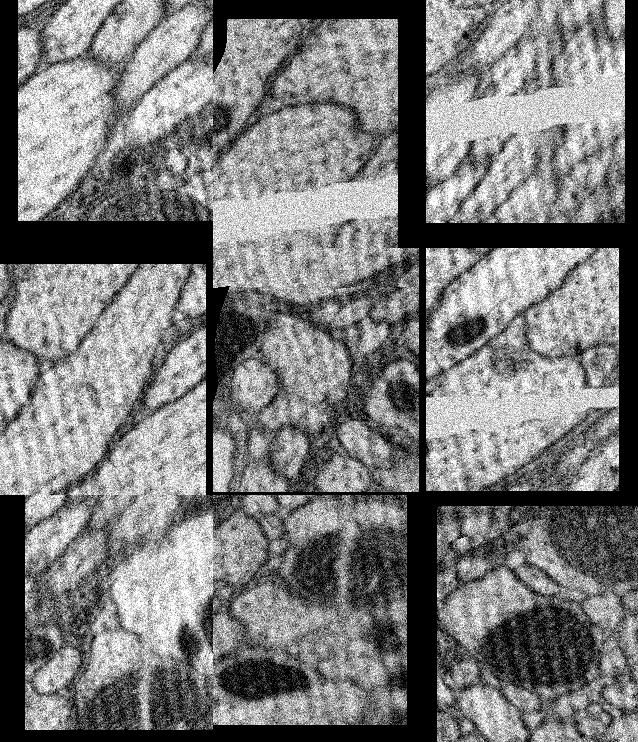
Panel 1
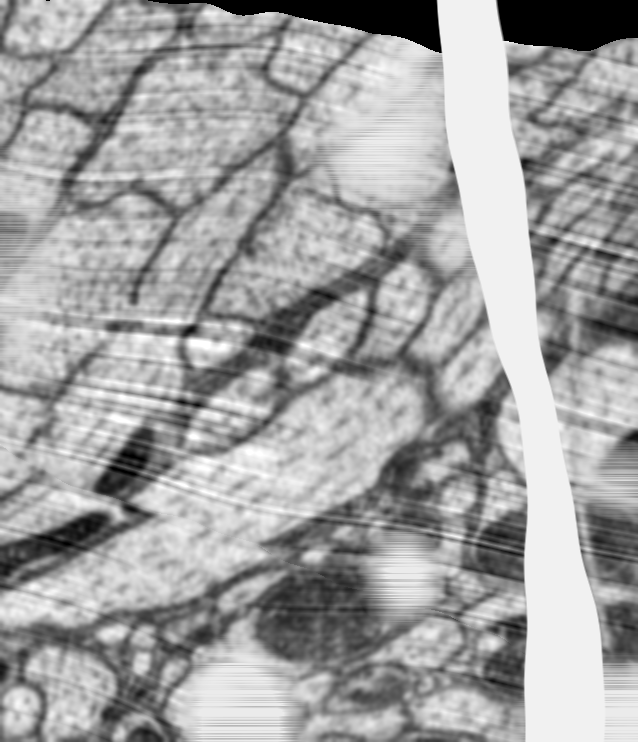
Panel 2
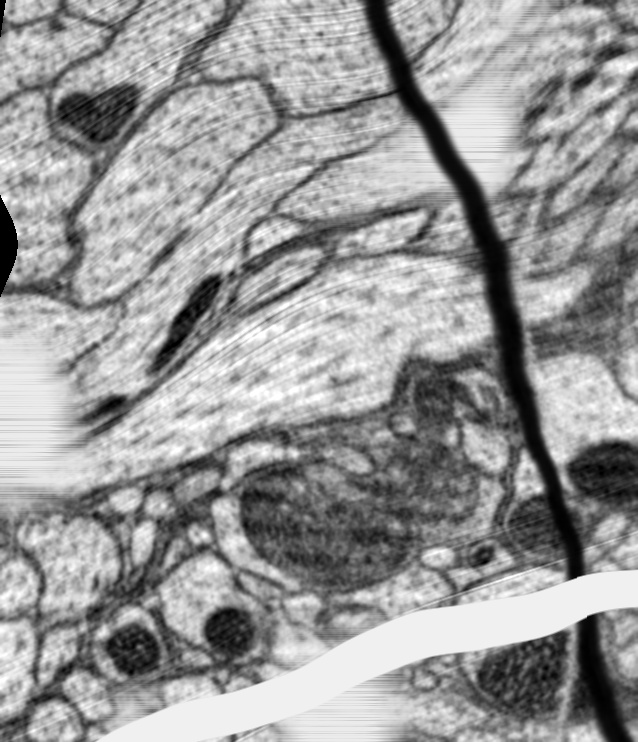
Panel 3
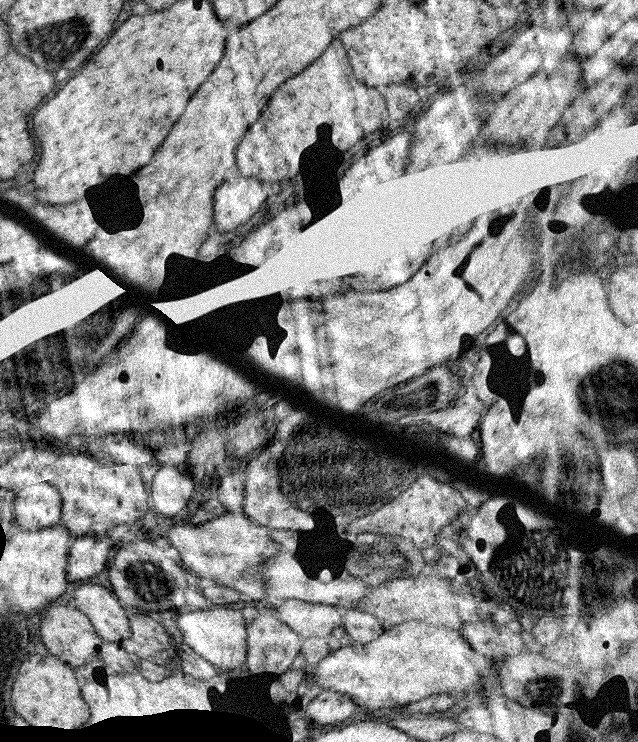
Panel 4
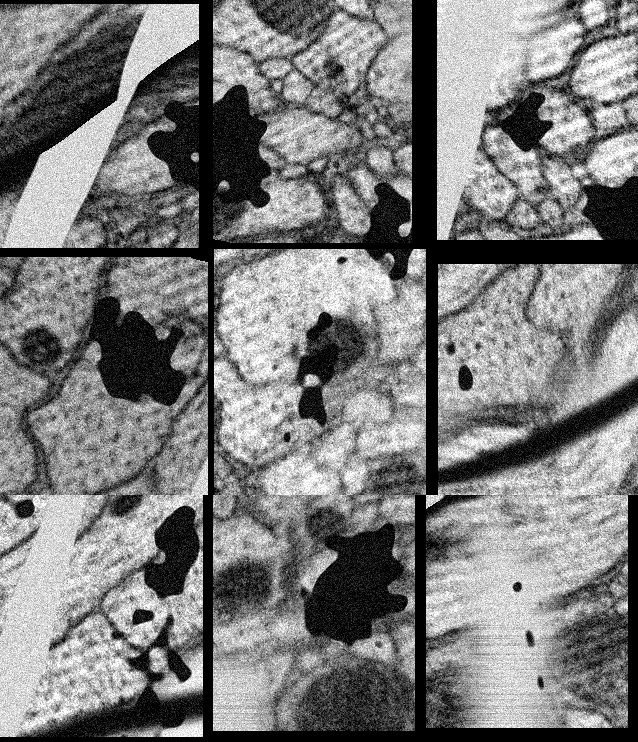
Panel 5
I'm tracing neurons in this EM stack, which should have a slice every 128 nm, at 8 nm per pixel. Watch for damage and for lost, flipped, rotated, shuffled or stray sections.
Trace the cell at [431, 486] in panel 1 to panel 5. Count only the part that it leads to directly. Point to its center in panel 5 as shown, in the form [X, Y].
[95, 667]

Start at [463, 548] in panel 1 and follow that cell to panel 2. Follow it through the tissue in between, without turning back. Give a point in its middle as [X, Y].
[246, 592]

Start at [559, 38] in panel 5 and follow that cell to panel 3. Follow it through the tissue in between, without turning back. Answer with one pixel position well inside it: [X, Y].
[59, 649]

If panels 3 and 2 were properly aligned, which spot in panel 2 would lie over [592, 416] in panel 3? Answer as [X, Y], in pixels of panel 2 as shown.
[611, 407]

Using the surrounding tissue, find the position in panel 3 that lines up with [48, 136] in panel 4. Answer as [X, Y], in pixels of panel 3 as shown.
[99, 220]

